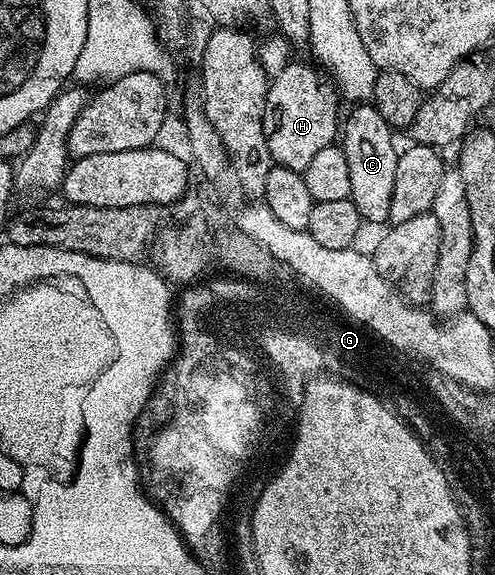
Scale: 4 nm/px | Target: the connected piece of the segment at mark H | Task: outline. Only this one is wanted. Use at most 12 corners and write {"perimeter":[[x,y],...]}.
{"perimeter":[[292,60],[270,79],[265,143],[298,173],[341,129],[328,74]]}

